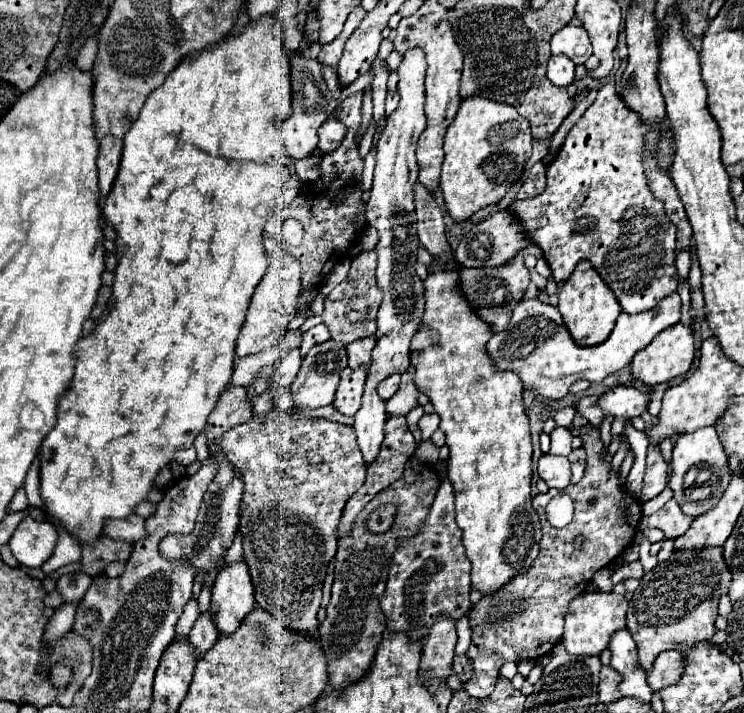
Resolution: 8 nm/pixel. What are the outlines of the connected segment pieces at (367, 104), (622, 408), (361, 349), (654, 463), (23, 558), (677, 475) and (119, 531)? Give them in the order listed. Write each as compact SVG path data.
M367 84L367 88L363 90L363 124L361 124L361 136L367 130L367 122L371 118L371 110L373 110L373 98L371 98L371 84Z
M613 386L613 388L607 388L607 392L603 392L597 398L597 406L603 412L611 414L613 418L631 420L635 416L641 416L649 400L651 398L641 390L637 390L635 386Z
M375 336L363 338L359 342L347 344L347 358L349 358L349 368L355 370L357 366L363 366L365 370L369 368L371 362L371 350L375 346Z
M649 442L649 452L647 452L647 472L645 472L645 482L643 482L643 494L641 500L649 500L657 496L663 488L667 486L667 462L661 456L659 444Z
M27 516L13 532L9 548L19 564L29 568L41 568L53 554L55 542L57 532L51 522L37 522Z
M707 426L707 428L699 428L699 430L695 430L695 432L687 432L687 434L679 434L679 438L677 438L677 442L675 442L675 446L673 446L673 456L671 456L671 478L669 478L669 488L673 490L673 498L679 502L679 506L681 506L681 510L685 512L685 514L689 514L689 516L699 516L699 514L703 514L705 510L709 510L709 508L713 508L715 504L717 504L717 500L719 500L719 496L723 494L723 490L725 490L725 486L719 486L715 492L711 492L707 498L703 498L703 500L693 500L693 498L689 498L687 496L687 490L685 490L685 486L683 486L683 476L685 476L685 472L691 468L691 466L695 466L695 464L703 464L703 462L707 462L707 466L711 466L711 468L717 468L719 472L725 472L727 470L727 456L725 456L725 452L723 452L723 446L721 446L721 442L719 442L719 438L717 438L717 432L715 432L715 428L713 426Z
M137 514L123 518L123 520L109 520L105 526L105 534L113 540L123 540L123 542L135 544L135 542L147 538L145 520Z

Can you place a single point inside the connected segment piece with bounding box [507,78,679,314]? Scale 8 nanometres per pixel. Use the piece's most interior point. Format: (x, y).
(597, 206)

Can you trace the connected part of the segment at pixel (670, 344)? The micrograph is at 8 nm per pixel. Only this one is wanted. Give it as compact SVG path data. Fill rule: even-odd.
M675 324L667 330L663 330L663 334L657 334L653 338L651 346L647 346L639 354L635 354L635 358L631 362L631 376L635 380L639 380L641 384L657 386L657 384L669 382L671 378L687 374L687 370L691 368L693 358L695 358L695 344L693 344L691 330L683 324Z

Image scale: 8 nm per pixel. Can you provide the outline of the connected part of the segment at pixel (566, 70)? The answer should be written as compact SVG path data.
M551 56L547 62L547 78L557 86L567 86L573 82L575 64L567 56Z

